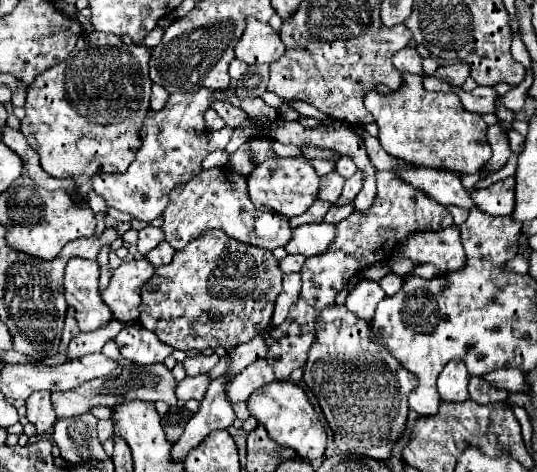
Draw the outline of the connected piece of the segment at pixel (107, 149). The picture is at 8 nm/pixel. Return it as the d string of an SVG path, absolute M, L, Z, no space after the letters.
M99 31L85 33L63 65L47 69L27 89L21 133L39 153L45 173L87 185L99 171L127 171L139 149L139 125L149 111L149 57L151 51L143 45L127 45Z

